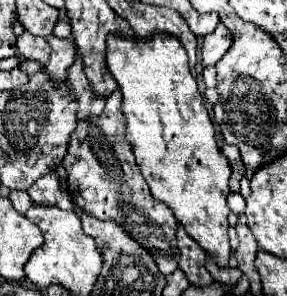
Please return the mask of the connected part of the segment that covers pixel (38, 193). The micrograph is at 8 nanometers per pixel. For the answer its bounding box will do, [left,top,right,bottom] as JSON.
[28,171,74,211]

